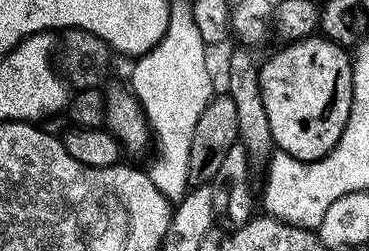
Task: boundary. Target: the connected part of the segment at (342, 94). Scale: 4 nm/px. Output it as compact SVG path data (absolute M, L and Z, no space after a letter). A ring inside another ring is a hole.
M320 34L285 43L283 47L281 52L259 65L262 106L266 106L266 118L270 118L272 143L296 160L321 160L342 138L342 130L352 113L353 57Z

